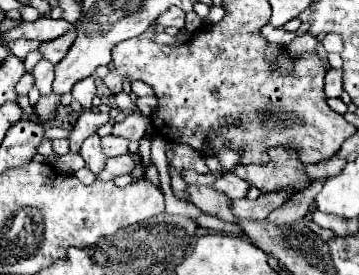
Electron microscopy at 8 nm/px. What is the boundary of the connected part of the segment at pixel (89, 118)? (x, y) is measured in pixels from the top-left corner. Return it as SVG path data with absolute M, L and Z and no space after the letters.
M85 110L79 120L75 122L71 136L69 136L69 144L71 144L71 152L77 152L83 144L83 140L91 134L95 134L103 124L107 124L107 114L105 112L93 112L93 110Z

